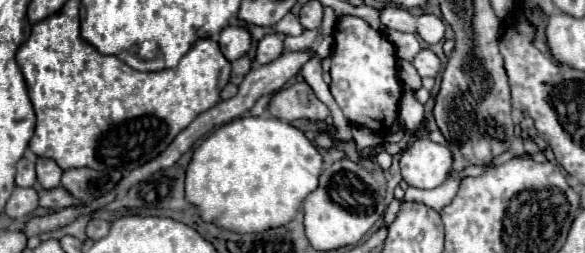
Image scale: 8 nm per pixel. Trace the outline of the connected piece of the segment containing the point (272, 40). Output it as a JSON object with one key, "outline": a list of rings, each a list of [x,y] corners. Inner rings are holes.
{"outline":[[[268,34],[268,36],[264,36],[260,40],[260,44],[258,44],[258,50],[256,50],[256,62],[258,64],[274,62],[284,52],[282,38],[284,36],[280,36],[280,34]]]}

